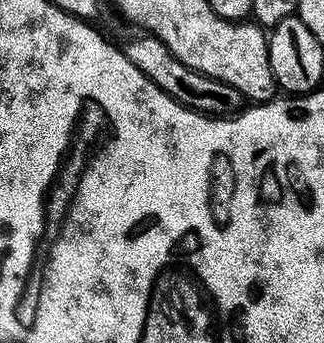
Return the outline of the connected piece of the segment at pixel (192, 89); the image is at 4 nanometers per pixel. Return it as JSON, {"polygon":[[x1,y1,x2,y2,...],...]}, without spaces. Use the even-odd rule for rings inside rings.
{"polygon":[[153,36,138,37,142,38,135,40,134,50,132,49,136,68,140,68,140,72,144,72,144,76,148,76,148,80,152,80,152,84,156,84,160,92,172,96,176,104,209,118,233,118,235,114,241,114,247,109,248,100,239,90,232,88,232,84,224,84,220,80,209,78,188,68,188,64,172,56,170,49,160,39]]}

